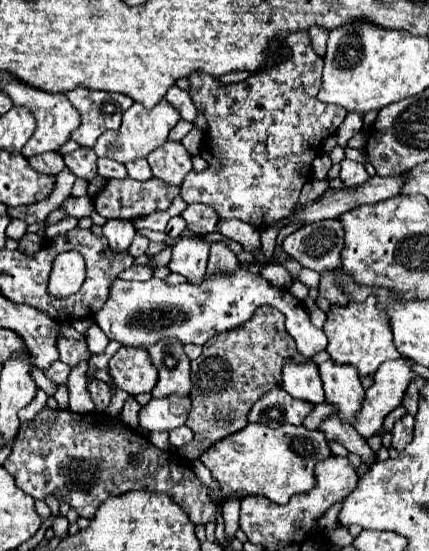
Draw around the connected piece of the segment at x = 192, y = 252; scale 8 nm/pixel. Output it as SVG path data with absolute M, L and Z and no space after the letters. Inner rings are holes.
M202 234L180 236L172 246L172 260L168 268L186 276L192 284L200 284L206 272L210 242L204 240Z

